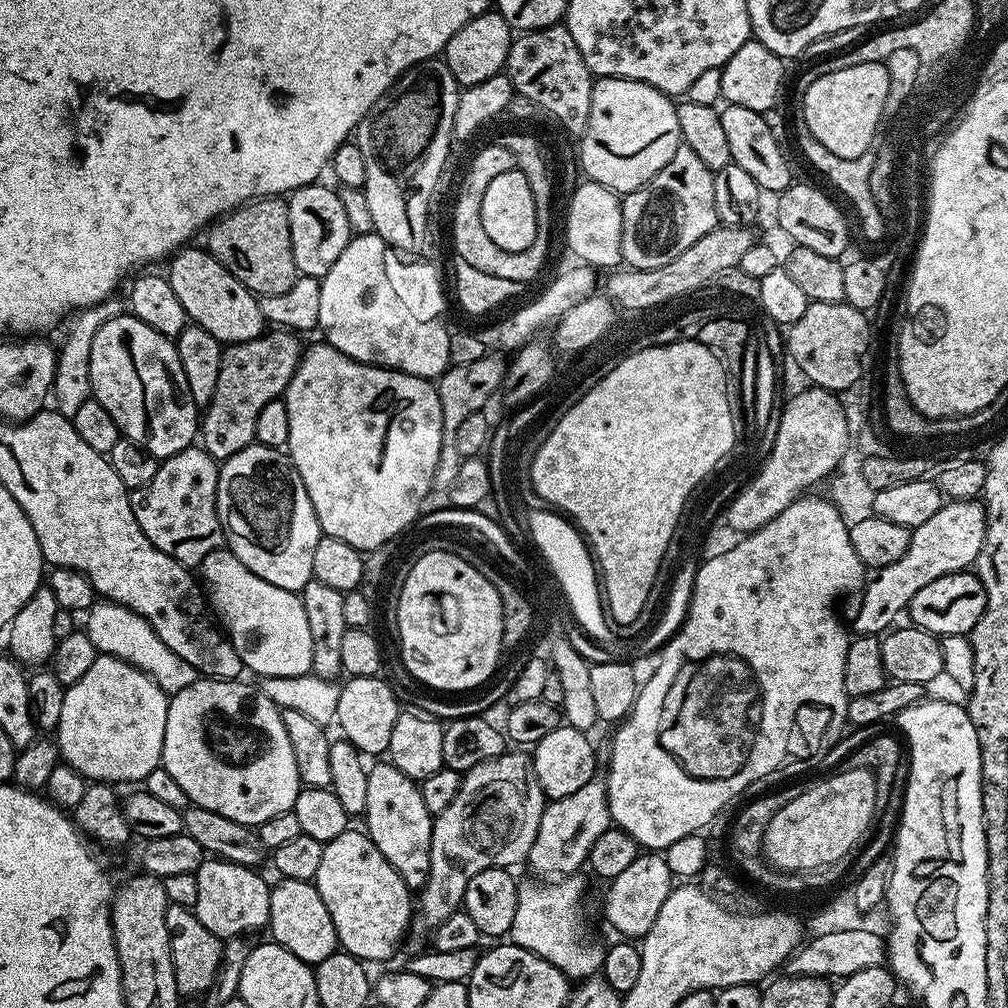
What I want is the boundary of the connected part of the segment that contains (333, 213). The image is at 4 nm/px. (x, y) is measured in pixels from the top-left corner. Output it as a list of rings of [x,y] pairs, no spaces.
[[[317,182],[296,188],[287,197],[290,242],[294,246],[294,262],[299,275],[323,278],[330,266],[338,262],[342,250],[346,250],[354,235],[350,222],[346,222],[346,210],[342,210],[339,191],[332,188],[327,188],[324,182]]]

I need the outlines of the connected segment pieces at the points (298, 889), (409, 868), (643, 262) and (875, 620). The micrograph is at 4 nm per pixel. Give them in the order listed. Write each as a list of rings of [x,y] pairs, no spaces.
[[[281,879],[279,883],[270,891],[268,928],[272,932],[271,939],[309,966],[321,964],[338,950],[334,918],[330,918],[322,894],[318,894],[315,883],[310,880]]]
[[[376,762],[368,768],[366,778],[366,806],[362,813],[363,827],[374,846],[394,866],[398,875],[408,883],[409,889],[424,887],[430,874],[430,838],[434,813],[426,810],[417,781],[411,780],[390,762]]]
[[[681,147],[644,187],[621,199],[623,263],[632,270],[654,270],[674,262],[682,250],[690,250],[698,238],[718,226],[714,206],[714,173],[694,154]]]
[[[979,499],[945,502],[938,510],[938,514],[934,514],[934,518],[929,518],[928,521],[922,522],[922,526],[912,529],[910,546],[906,546],[906,554],[902,554],[902,558],[898,558],[898,562],[890,562],[890,566],[879,569],[873,575],[876,577],[873,580],[871,577],[863,585],[864,597],[860,600],[858,614],[852,624],[853,633],[855,635],[881,635],[885,633],[896,622],[894,620],[898,614],[900,612],[902,614],[911,604],[914,594],[918,594],[918,590],[922,590],[922,586],[930,586],[930,582],[934,582],[934,578],[942,578],[946,574],[971,569],[975,565],[976,559],[980,557],[987,525],[984,505]]]

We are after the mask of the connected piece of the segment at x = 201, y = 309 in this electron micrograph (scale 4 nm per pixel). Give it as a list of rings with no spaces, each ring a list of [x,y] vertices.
[[[185,246],[175,253],[167,261],[169,264],[166,269],[170,286],[174,286],[174,294],[178,294],[178,299],[182,302],[189,321],[202,326],[202,330],[207,330],[209,334],[214,334],[214,338],[218,338],[224,346],[250,342],[254,338],[263,336],[266,331],[266,321],[256,295],[246,286],[242,286],[242,282],[238,282],[238,278],[234,278],[230,270],[226,270],[226,266],[222,266],[222,262],[218,262],[203,247],[192,247]]]

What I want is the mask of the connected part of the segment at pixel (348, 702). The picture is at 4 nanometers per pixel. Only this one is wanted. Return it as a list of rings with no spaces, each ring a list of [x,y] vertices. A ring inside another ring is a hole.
[[[353,676],[345,679],[345,681],[340,684],[338,714],[334,721],[335,727],[340,727],[339,735],[343,739],[349,740],[365,757],[383,757],[390,746],[390,734],[394,734],[394,722],[398,722],[402,711],[402,705],[396,701],[396,692],[380,676]]]

